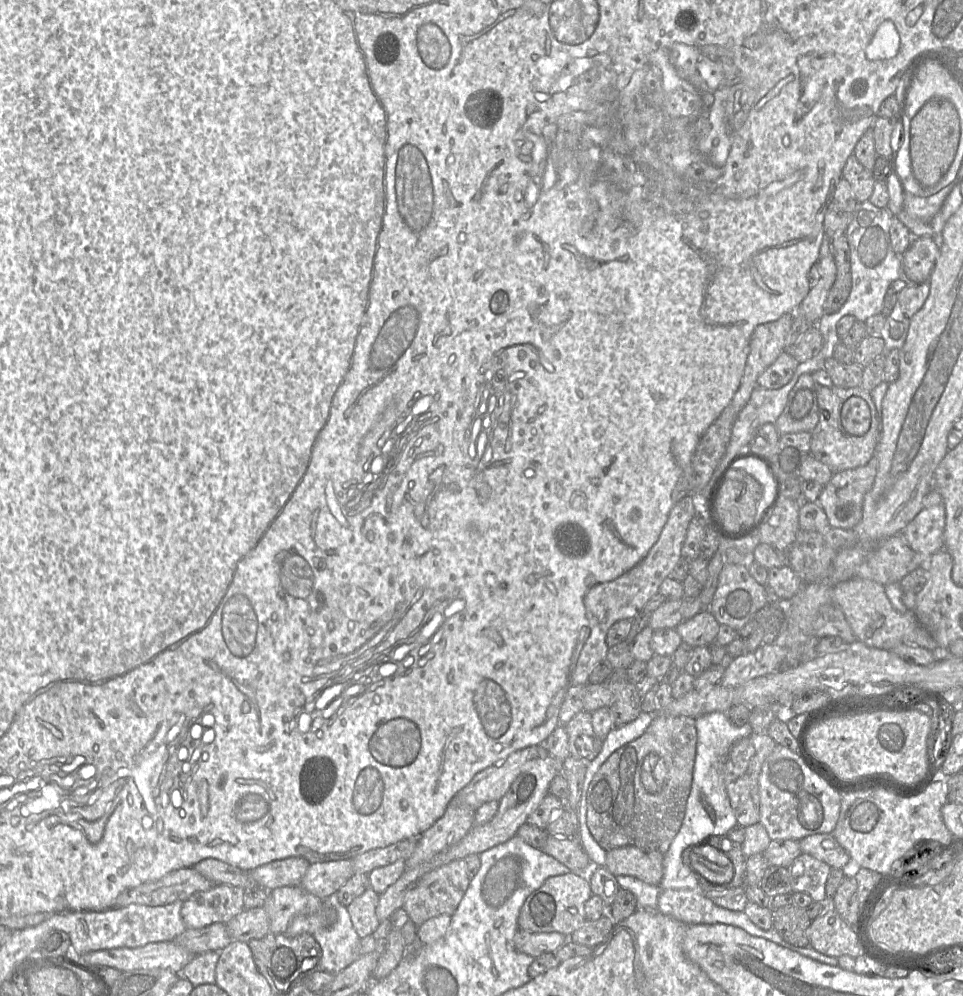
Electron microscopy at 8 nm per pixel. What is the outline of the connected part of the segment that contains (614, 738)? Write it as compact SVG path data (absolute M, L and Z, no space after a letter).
M642 712L636 720L621 727L614 727L603 740L599 754L587 763L583 787L589 787L599 768L613 752L639 738L646 731L653 717L651 713Z

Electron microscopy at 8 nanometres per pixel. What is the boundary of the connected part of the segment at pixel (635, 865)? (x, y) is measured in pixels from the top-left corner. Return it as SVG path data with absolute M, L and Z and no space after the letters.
M636 846L615 848L607 852L606 867L615 876L633 876L652 885L660 885L664 854L645 852Z

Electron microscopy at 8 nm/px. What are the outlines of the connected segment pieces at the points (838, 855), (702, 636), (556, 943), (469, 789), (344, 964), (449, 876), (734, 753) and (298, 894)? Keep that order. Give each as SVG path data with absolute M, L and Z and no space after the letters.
M818 833L804 837L799 841L800 848L802 853L809 854L818 860L821 860L827 863L831 868L841 868L841 869L849 869L854 868L851 865L851 858L847 851L839 844L839 842L835 839L835 837L831 833Z
M703 609L689 620L683 620L675 629L682 642L692 648L709 647L716 640L720 625L709 609Z
M518 930L513 939L515 950L534 958L546 952L555 952L569 937L559 932L529 932Z
M529 746L510 754L505 760L496 763L476 774L472 780L455 794L455 803L467 804L475 811L489 801L500 801L512 783L519 776L523 766L530 760L548 755L544 746Z
M337 892L324 900L326 905L334 907L338 914L335 924L313 933L321 946L320 969L339 974L361 957L361 937L356 932L347 907L343 906Z
M465 859L454 860L422 877L418 884L407 893L402 907L418 927L427 920L443 914L452 916L463 899L470 881L471 877Z
M751 734L735 742L723 763L724 784L737 822L750 826L760 821L759 775L762 765L777 743L767 734Z
M300 885L284 886L268 892L262 906L268 915L270 933L285 933L289 922L297 914L311 915L319 911L324 901L305 891Z

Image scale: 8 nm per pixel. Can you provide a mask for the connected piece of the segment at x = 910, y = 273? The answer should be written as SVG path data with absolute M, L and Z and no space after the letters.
M930 236L914 237L901 256L902 277L914 284L928 282L940 255L940 247Z

